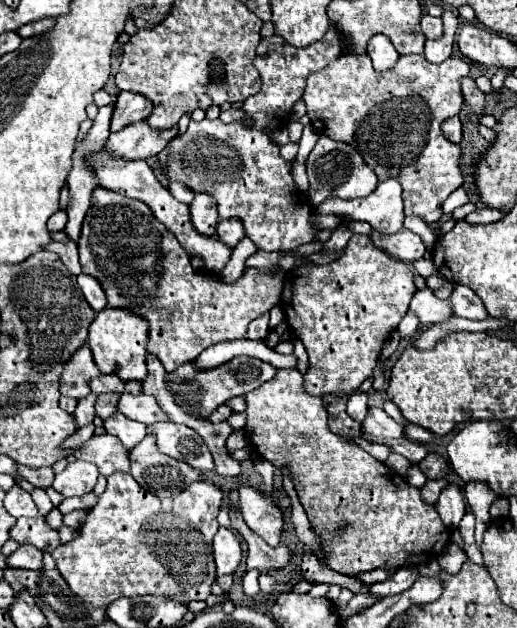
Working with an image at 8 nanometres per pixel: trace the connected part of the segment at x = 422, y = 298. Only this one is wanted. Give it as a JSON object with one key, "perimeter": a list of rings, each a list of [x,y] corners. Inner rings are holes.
{"perimeter":[[[430,288],[416,290],[410,302],[410,310],[416,312],[424,326],[432,326],[450,319],[453,316],[449,300],[440,300]]]}

